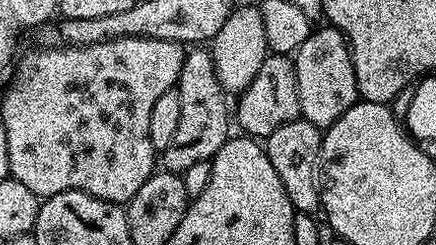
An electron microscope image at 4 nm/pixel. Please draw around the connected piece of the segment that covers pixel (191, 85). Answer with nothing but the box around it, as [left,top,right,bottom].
[163,49,231,173]

